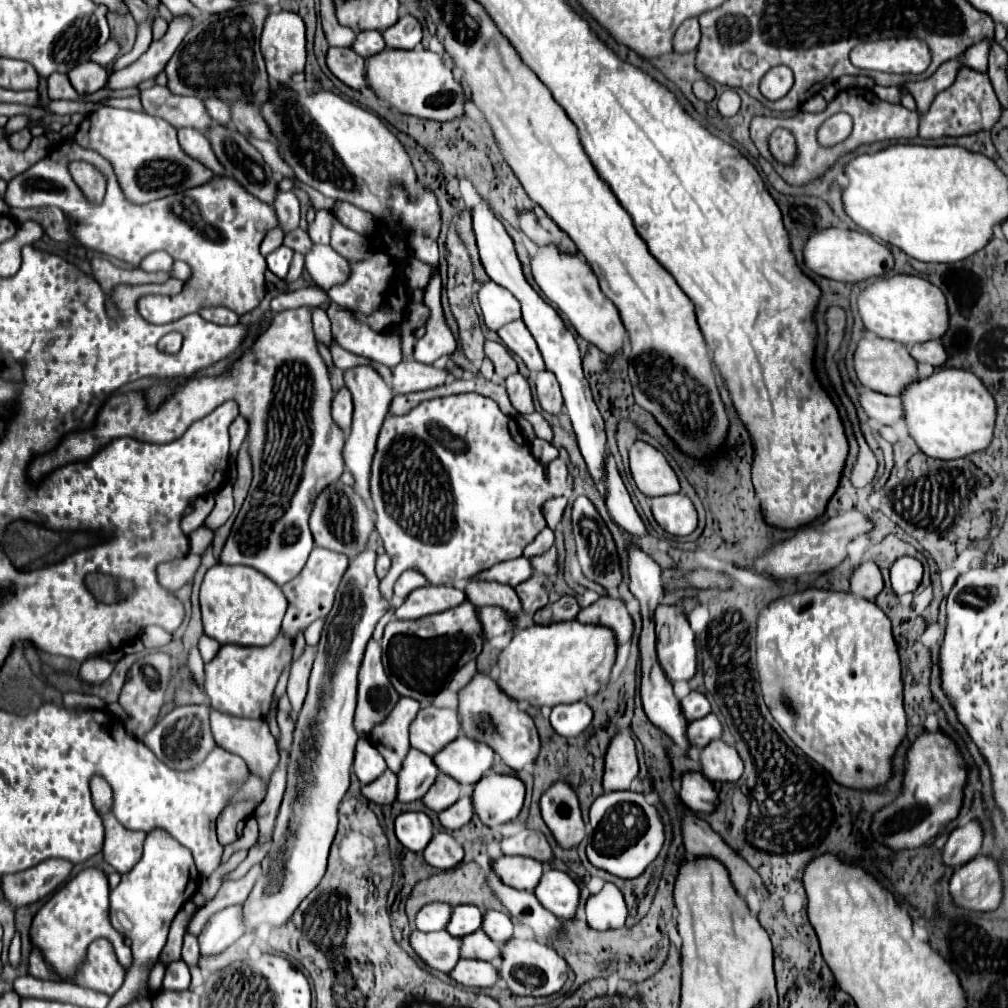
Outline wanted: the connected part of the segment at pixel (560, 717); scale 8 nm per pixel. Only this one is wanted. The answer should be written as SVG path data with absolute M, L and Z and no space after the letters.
M585 702L559 704L553 708L549 720L557 734L573 738L589 728L589 724L593 720L593 710Z

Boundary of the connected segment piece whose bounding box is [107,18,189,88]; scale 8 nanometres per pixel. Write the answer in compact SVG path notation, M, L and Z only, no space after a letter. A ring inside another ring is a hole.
M173 18L167 34L159 42L151 42L149 50L137 62L109 76L107 88L131 88L143 80L155 78L165 68L169 58L175 54L187 32L189 32L189 18Z

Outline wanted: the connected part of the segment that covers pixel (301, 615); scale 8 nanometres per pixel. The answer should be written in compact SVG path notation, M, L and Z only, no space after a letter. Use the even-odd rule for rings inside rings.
M315 546L305 568L301 570L301 574L297 578L293 578L291 582L287 582L281 590L285 592L287 600L289 600L289 608L287 608L287 614L283 618L283 634L285 638L293 644L297 634L305 632L309 624L313 624L315 620L319 618L327 618L331 606L333 606L333 598L335 598L335 590L341 582L341 576L345 574L347 570L347 564L349 560L345 556L341 556L339 552L329 552L321 546Z

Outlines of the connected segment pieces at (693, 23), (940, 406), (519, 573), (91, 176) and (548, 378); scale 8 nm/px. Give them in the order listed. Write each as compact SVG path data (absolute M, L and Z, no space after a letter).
M691 18L691 20L685 20L681 24L681 28L677 30L677 36L673 38L673 48L675 52L693 52L697 48L701 40L701 32L699 32L699 22L697 18Z
M939 368L939 372L933 372L927 378L909 382L903 388L899 398L903 402L903 420L907 424L907 430L923 454L931 458L951 460L951 458L963 458L971 452L989 446L993 436L993 424L995 424L995 400L973 372L959 370L959 368Z
M521 556L521 558L515 558L515 560L507 560L507 562L501 562L485 572L481 572L477 578L481 580L497 580L501 584L509 584L509 586L517 586L525 580L529 580L533 576L533 568L531 568L531 562L529 558Z
M75 160L69 164L71 176L73 180L79 184L79 188L83 190L83 194L91 200L91 202L101 202L103 194L105 194L105 186L107 180L101 172L97 172L97 168L93 168L93 164L83 162L83 160Z
M541 370L535 374L535 388L537 388L537 400L541 408L549 414L559 414L563 408L563 396L559 390L559 382L553 372Z

